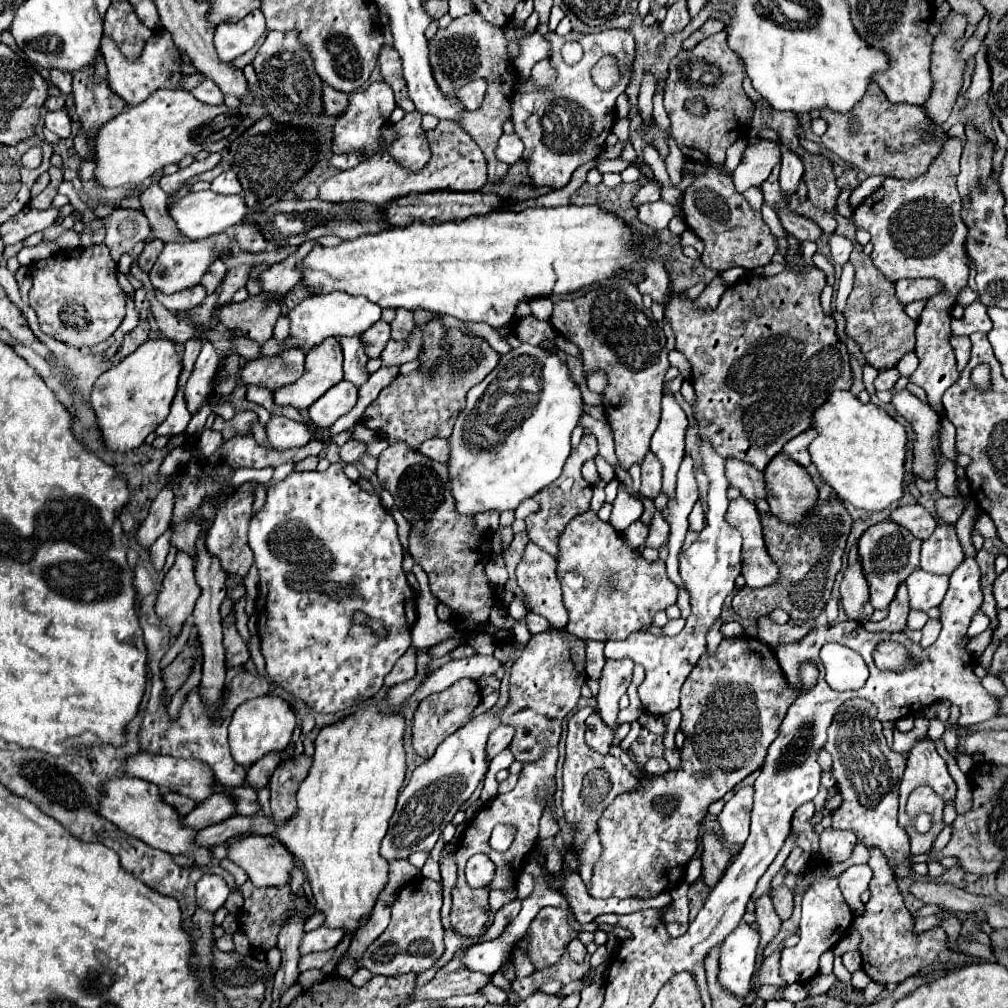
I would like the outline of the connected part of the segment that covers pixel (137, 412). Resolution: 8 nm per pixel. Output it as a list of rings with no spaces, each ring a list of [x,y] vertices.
[[[151,339],[95,381],[89,403],[109,451],[125,453],[137,449],[165,421],[177,393],[179,373],[181,359],[175,355],[175,345],[169,339]]]

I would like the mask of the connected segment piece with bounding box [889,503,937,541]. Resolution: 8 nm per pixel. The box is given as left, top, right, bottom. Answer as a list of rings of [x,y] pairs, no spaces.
[[[899,505],[895,511],[891,511],[889,519],[905,529],[909,529],[917,539],[927,539],[933,529],[937,527],[937,519],[921,505]]]

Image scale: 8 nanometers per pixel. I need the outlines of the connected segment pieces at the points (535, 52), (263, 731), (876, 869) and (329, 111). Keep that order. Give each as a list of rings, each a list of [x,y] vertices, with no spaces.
[[[535,31],[531,37],[521,37],[521,53],[519,53],[519,59],[515,63],[521,77],[527,79],[533,65],[537,61],[549,57],[549,51],[551,51],[551,45],[547,43],[547,39],[539,31]]]
[[[263,695],[263,697],[251,699],[241,707],[237,707],[237,711],[233,713],[233,719],[229,725],[231,755],[237,765],[243,765],[245,769],[249,769],[267,753],[285,751],[291,741],[293,729],[295,729],[295,713],[285,699],[281,699],[279,695]]]
[[[869,847],[869,863],[873,869],[873,879],[869,883],[871,889],[871,899],[865,903],[863,915],[857,915],[853,919],[853,929],[861,935],[861,957],[865,963],[863,969],[865,973],[877,981],[877,983],[903,983],[907,977],[923,973],[927,967],[937,965],[937,963],[951,963],[951,965],[971,965],[979,963],[979,957],[963,955],[959,951],[953,951],[947,943],[947,933],[941,927],[933,927],[923,933],[913,933],[915,919],[913,915],[905,909],[903,897],[897,889],[897,883],[893,879],[893,871],[887,865],[885,855],[881,849]]]
[[[325,85],[323,89],[323,103],[325,103],[325,115],[329,117],[339,117],[341,113],[347,111],[347,105],[349,105],[349,99],[345,93]]]

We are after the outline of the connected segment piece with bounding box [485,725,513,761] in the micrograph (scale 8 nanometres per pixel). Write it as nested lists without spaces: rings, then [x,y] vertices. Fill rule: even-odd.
[[[499,727],[499,729],[495,729],[491,735],[489,735],[489,739],[487,739],[487,761],[491,761],[497,753],[501,753],[507,745],[509,745],[509,741],[513,739],[513,729],[509,729],[509,727]]]

